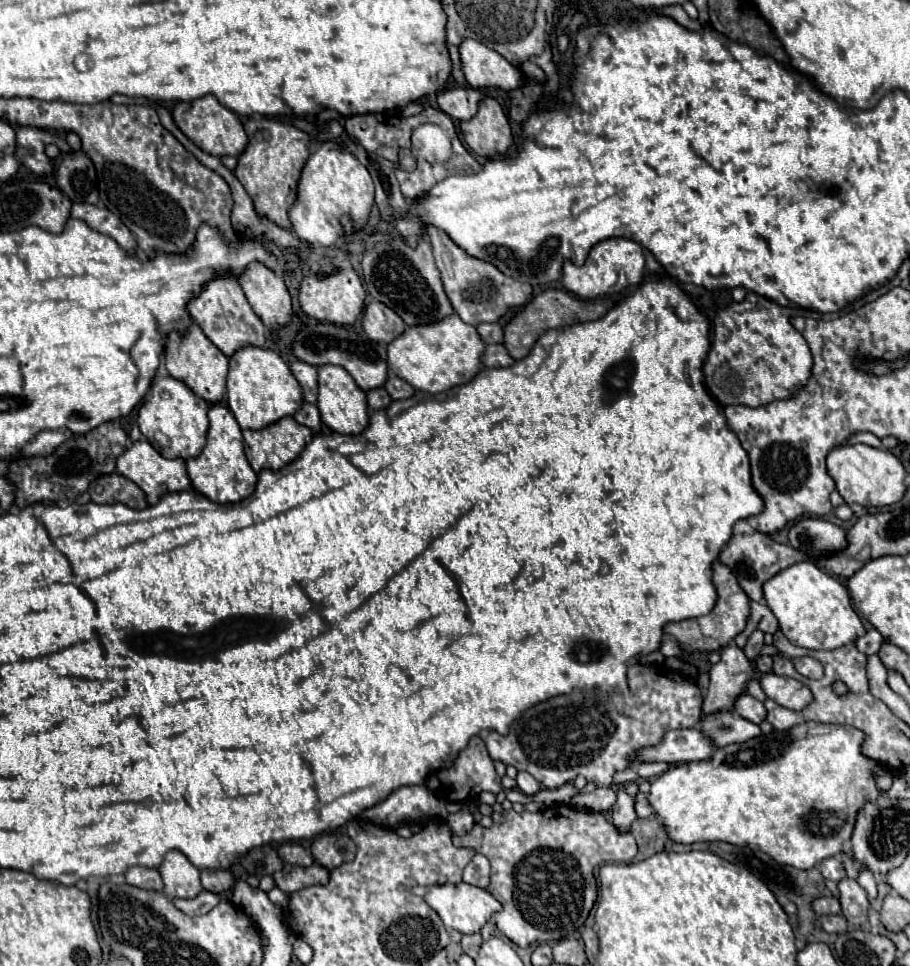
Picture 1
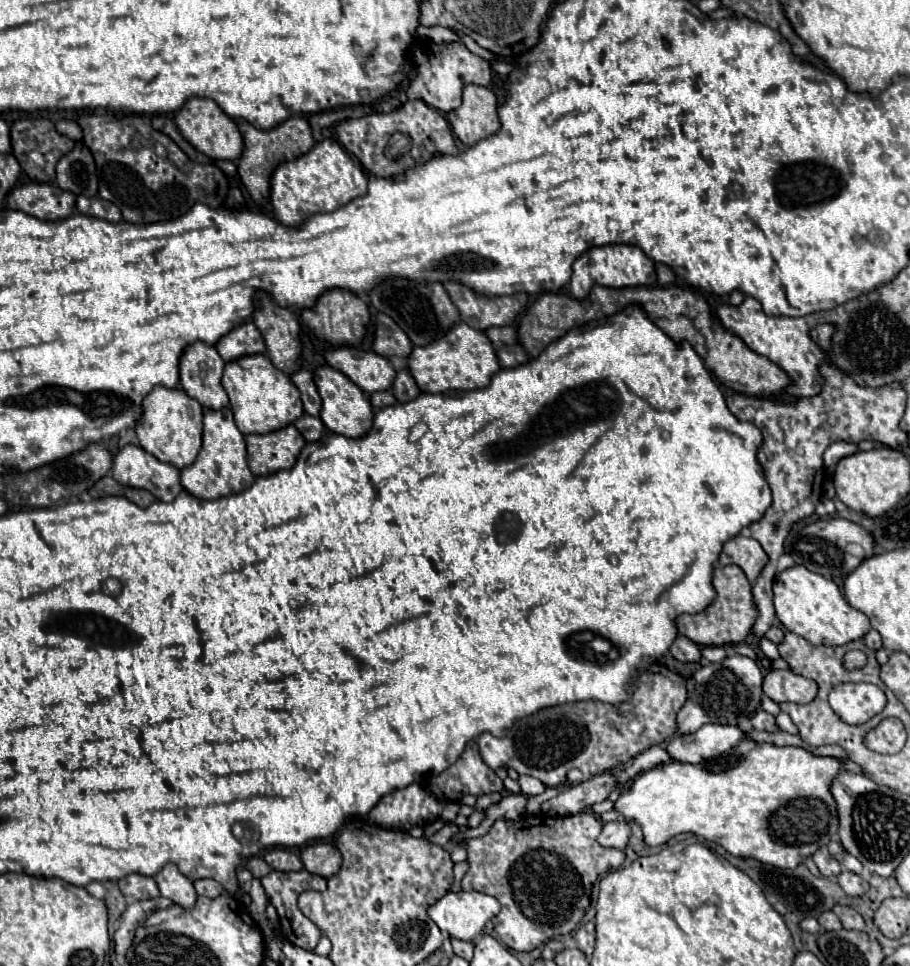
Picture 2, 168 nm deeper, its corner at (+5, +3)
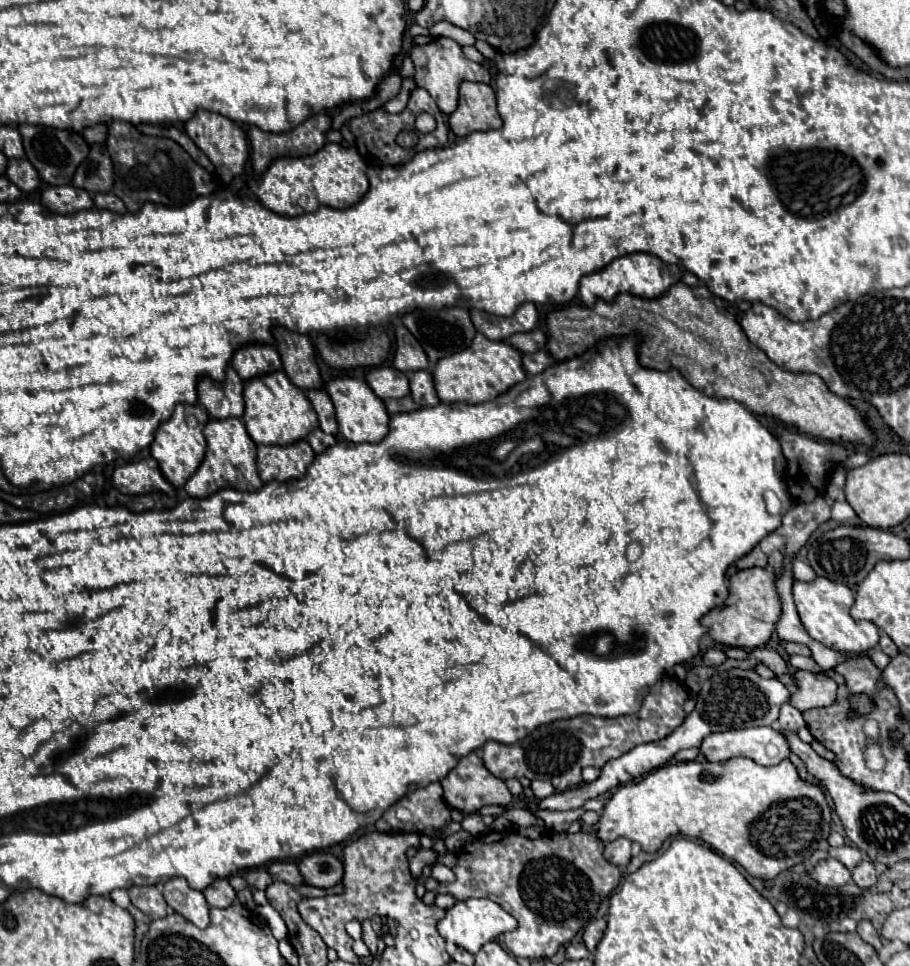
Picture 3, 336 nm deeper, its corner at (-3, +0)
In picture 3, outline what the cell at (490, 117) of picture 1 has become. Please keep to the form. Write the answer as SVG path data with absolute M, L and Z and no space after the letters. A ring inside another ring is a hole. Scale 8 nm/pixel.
M461 82L459 106L449 116L449 126L455 132L455 136L461 138L475 130L499 128L501 118L497 114L493 88L481 82Z

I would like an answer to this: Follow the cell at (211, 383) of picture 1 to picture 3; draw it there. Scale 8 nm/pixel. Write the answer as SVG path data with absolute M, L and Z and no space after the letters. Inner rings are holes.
M229 366L227 378L223 382L215 382L203 378L199 382L199 404L205 406L211 418L223 420L229 416L243 416L243 380Z

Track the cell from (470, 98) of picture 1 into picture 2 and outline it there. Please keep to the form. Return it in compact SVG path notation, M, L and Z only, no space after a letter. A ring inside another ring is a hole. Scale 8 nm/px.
M417 39L411 55L417 65L417 79L411 81L407 89L409 99L423 99L427 105L449 113L461 105L461 91L467 83L489 83L491 81L491 63L479 55L473 55L463 43L437 45L427 39Z

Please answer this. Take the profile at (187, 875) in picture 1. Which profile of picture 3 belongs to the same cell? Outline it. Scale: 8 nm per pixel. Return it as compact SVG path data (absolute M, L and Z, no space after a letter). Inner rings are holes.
M185 878L167 880L161 892L165 902L185 920L193 922L197 928L209 926L209 904L201 892L189 888Z

